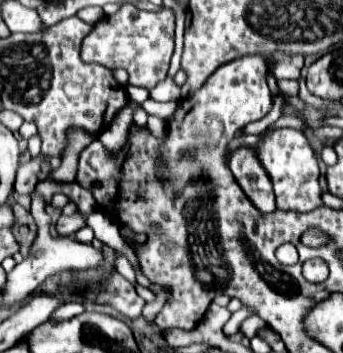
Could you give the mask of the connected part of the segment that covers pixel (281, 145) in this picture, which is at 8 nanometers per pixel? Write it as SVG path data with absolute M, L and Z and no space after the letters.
M278 129L270 131L264 141L258 143L258 157L260 163L266 167L276 193L276 205L282 211L312 211L314 207L322 205L320 199L320 169L318 159L308 144L308 139L300 131L294 129Z

